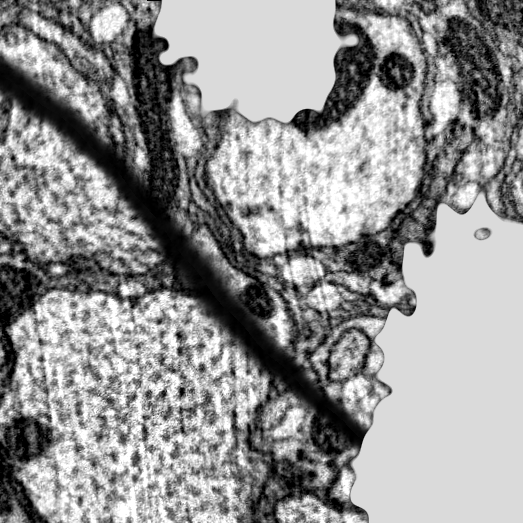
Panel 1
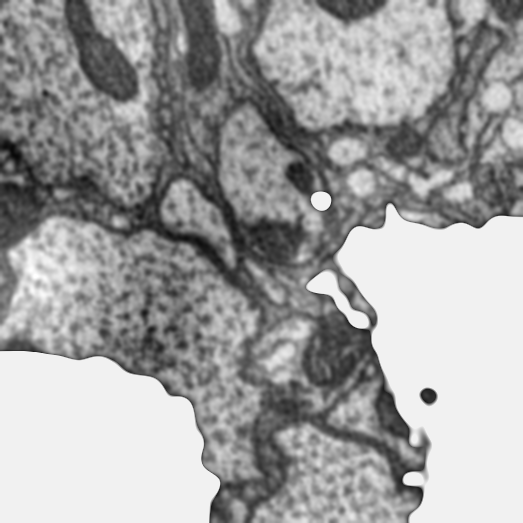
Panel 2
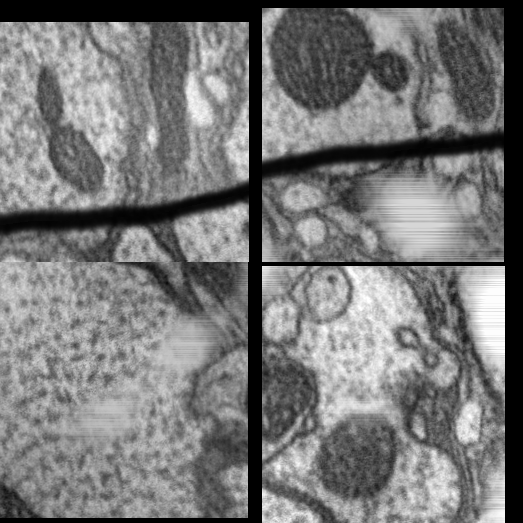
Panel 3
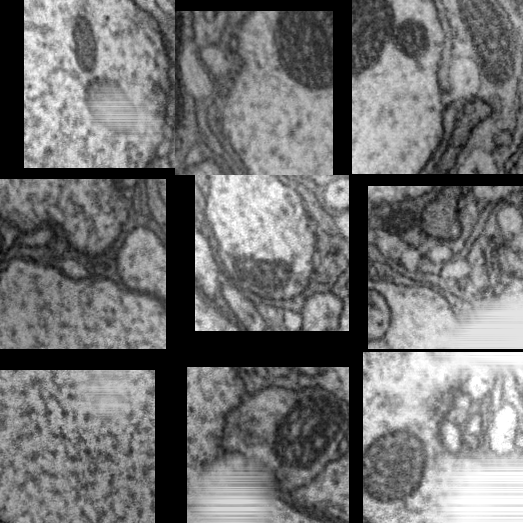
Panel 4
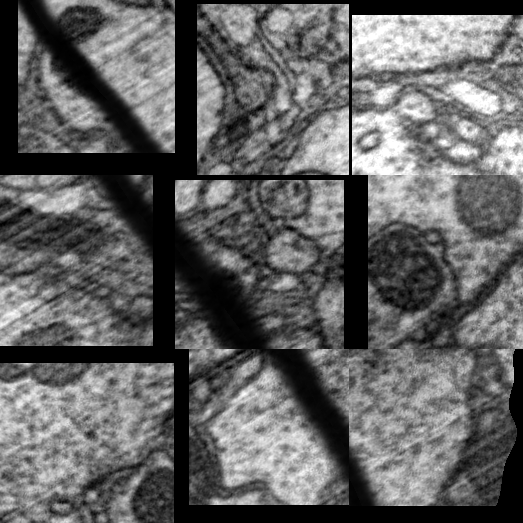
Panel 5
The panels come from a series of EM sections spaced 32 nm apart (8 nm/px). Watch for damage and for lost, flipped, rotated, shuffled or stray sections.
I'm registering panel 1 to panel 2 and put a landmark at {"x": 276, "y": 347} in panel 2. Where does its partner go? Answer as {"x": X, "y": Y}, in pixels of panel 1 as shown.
{"x": 285, "y": 413}

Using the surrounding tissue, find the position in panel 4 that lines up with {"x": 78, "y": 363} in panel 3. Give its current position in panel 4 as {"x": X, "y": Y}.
{"x": 73, "y": 402}

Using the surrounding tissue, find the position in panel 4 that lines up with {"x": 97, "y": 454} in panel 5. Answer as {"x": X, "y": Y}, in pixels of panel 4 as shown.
{"x": 32, "y": 163}

